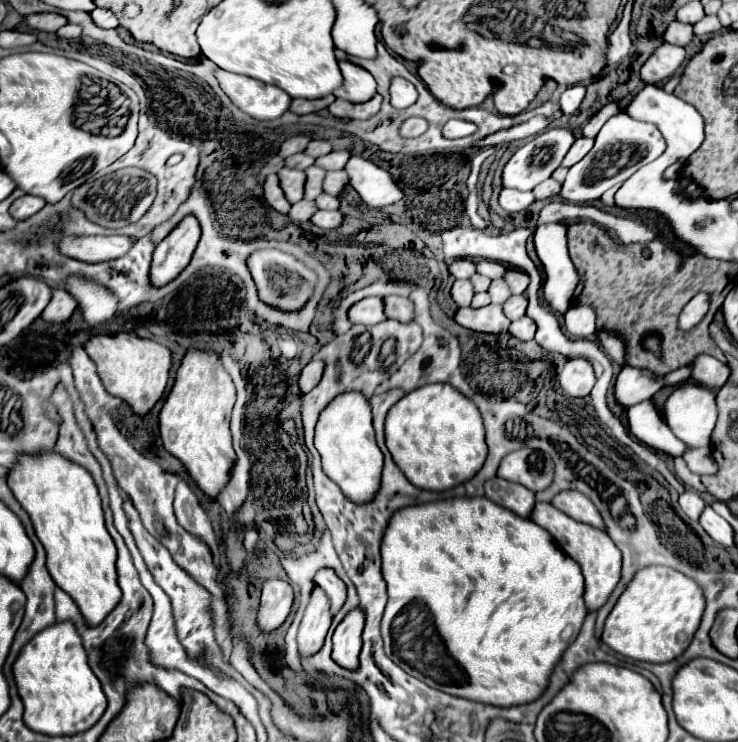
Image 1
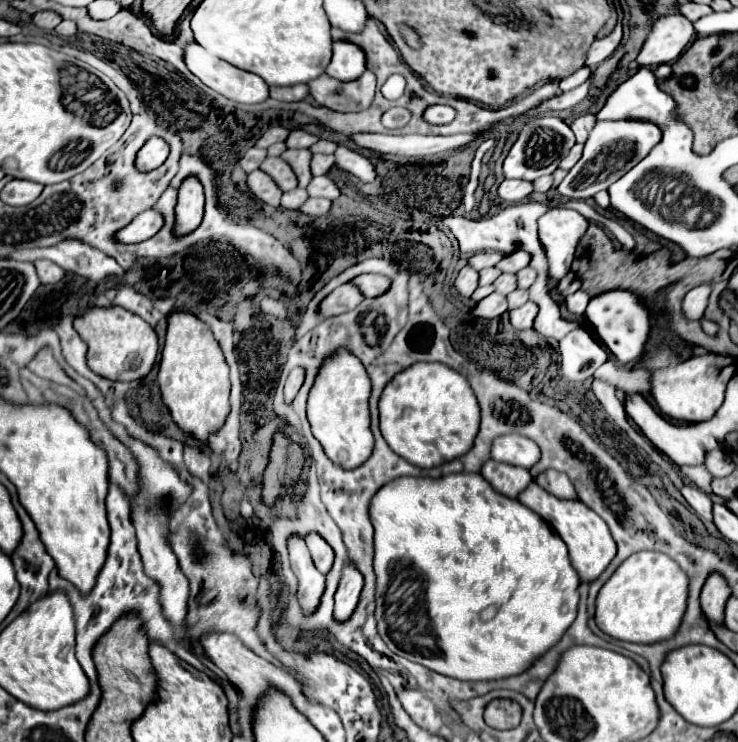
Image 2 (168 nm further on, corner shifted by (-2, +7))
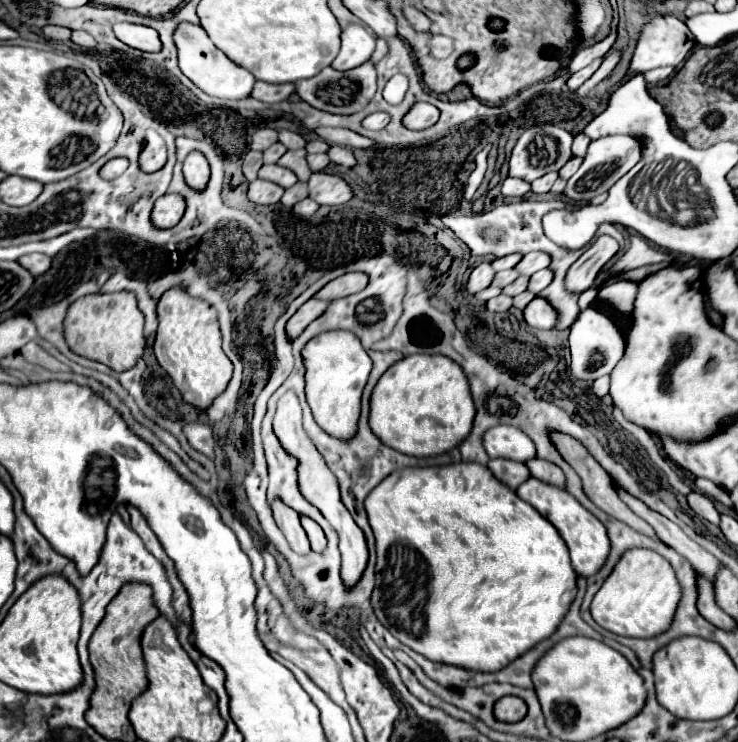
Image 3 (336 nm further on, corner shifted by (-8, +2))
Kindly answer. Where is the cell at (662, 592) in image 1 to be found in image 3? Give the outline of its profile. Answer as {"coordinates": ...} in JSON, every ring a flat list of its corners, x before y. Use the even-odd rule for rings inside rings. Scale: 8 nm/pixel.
{"coordinates":[[631,550,623,554,611,576,595,594,591,604,591,616,601,628,617,636,649,638,659,636,661,632,665,632,665,628,669,628,669,624,673,622,673,612,677,612,679,600,681,584,669,560,653,550]]}

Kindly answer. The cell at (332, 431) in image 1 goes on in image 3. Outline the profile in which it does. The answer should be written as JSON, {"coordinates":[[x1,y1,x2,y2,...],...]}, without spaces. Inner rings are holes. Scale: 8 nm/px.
{"coordinates":[[323,332,315,336,305,348,303,348,303,360,305,360,305,392,307,392,307,404,311,406,313,418,317,424,327,432,329,436,337,440,353,440,359,428,359,416,361,416,361,396,363,388,371,374,371,358,363,350,357,336,351,332]]}

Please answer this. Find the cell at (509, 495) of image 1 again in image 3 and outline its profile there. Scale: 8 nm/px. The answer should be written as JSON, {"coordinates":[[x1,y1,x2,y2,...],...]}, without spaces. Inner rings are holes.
{"coordinates":[[495,458,495,460,489,460,489,466,487,466,493,476,503,482,505,486,509,486,511,490,517,490,529,476,529,468,521,462,513,462,513,460,501,460,501,458]]}

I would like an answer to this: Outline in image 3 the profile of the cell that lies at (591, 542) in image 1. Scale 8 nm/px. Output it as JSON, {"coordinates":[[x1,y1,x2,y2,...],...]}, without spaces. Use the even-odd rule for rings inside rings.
{"coordinates":[[529,478,525,484,521,484,517,488,517,496,521,500,529,502,543,518,547,518,559,530,561,538,569,546,573,570,579,576,589,578,589,576,597,574,603,568,603,564,605,564,605,560,611,552,611,540,609,540,609,534,607,534,607,528,585,506,581,506,577,500,573,500,573,496,567,490,559,490,555,486,543,484,537,478]]}

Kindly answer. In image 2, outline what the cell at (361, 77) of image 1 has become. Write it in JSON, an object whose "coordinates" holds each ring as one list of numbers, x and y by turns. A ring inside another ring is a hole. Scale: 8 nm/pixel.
{"coordinates":[[333,41,333,59,327,65,325,73,345,81,357,79,365,71,365,53,359,45,349,41]]}

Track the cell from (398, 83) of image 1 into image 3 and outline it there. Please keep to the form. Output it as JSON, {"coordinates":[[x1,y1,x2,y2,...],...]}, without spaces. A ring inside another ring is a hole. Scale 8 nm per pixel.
{"coordinates":[[397,74,397,76,393,76,393,78,387,82,387,86,385,86,385,90,383,90,383,98,385,98,389,104,401,104,403,98,405,98,407,88,409,88,409,80,407,80,403,74]]}

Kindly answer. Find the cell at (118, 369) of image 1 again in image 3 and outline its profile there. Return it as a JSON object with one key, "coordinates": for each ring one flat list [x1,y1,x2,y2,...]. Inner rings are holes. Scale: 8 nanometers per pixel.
{"coordinates":[[131,292,115,294,89,294,67,310,65,318,65,338,71,350,89,360,101,362,115,372,131,370,139,358,145,354,147,338,143,334,145,318,137,308,137,300]]}

